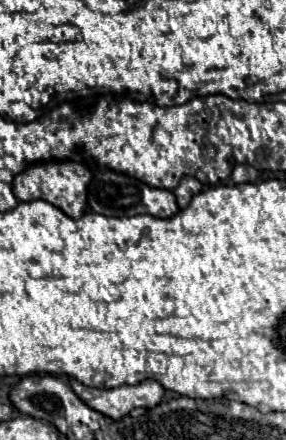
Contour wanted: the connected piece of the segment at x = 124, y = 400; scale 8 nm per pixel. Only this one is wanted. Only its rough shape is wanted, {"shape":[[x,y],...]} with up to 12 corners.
{"shape":[[71,379],[91,409],[121,419],[137,407],[157,407],[165,389],[153,379],[93,389]]}

